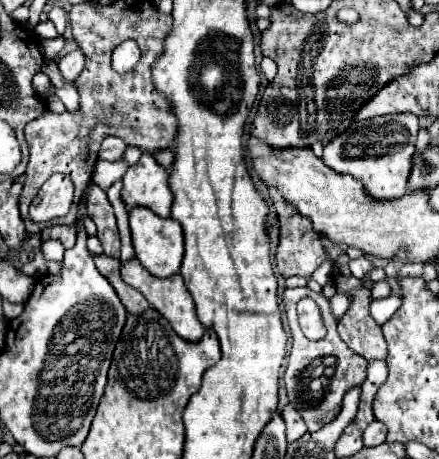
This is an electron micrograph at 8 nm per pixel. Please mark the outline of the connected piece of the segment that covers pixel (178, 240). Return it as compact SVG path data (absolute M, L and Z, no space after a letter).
M134 208L130 212L130 232L132 232L136 258L150 274L154 274L156 278L170 278L180 272L182 256L184 256L184 238L178 222L174 222L172 218L162 220L152 210L146 208Z

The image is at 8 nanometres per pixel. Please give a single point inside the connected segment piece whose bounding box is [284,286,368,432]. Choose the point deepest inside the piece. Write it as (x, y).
(319, 374)

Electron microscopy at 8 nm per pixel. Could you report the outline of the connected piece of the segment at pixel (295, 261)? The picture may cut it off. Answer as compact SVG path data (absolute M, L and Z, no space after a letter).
M274 186L268 188L268 194L274 200L274 208L276 208L278 220L280 220L280 244L276 250L276 264L278 264L280 274L284 278L310 276L324 262L324 256L326 256L326 250L322 246L322 234L316 232L312 226L312 220L300 216L300 212L294 210L294 206L290 202L286 202L284 196Z

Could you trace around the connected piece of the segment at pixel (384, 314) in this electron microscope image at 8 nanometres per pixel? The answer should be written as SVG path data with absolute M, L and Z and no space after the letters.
M390 294L388 298L372 300L372 304L370 304L372 318L374 318L378 324L384 324L400 306L402 306L402 298L396 296L396 294Z

